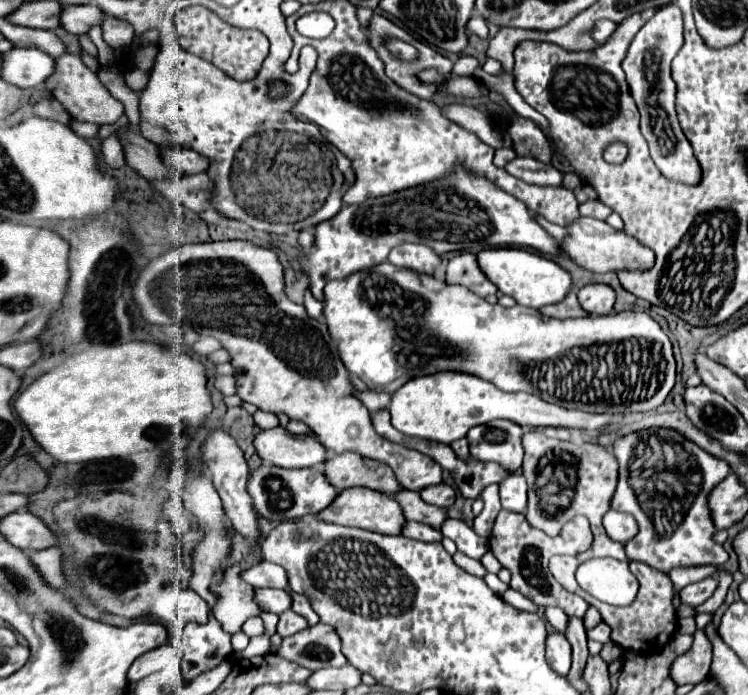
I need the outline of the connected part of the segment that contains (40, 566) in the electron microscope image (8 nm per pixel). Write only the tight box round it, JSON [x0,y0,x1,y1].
[28,547,66,589]

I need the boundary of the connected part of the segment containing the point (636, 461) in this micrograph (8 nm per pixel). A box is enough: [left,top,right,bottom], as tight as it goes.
[612,427,730,573]

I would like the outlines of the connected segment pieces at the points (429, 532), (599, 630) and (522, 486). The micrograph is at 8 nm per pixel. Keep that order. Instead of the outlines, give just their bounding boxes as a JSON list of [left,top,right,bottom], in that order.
[[402,521,442,541],[588,623,610,643],[500,475,528,511]]

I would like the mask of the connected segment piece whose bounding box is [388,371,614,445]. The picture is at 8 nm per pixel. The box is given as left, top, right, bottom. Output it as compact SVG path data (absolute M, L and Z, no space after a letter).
M442 371L436 375L410 379L404 387L400 387L400 391L392 395L388 409L392 415L392 425L400 433L418 439L430 439L444 445L450 445L466 437L466 433L472 427L488 423L492 419L508 419L530 429L534 427L596 429L614 423L612 415L596 415L576 409L564 409L528 393L506 393L476 375L464 375L456 371Z

